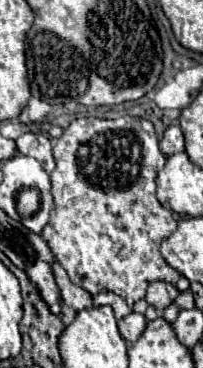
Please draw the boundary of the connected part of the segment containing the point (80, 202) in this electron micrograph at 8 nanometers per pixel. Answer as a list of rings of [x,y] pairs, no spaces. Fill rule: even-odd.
[[[122,116],[116,120],[76,118],[64,134],[54,140],[54,160],[56,170],[50,174],[54,210],[50,212],[50,222],[42,230],[42,238],[60,266],[68,272],[70,280],[90,294],[110,290],[122,296],[128,306],[144,298],[150,282],[162,280],[176,284],[180,274],[170,268],[160,254],[160,242],[174,232],[176,220],[156,198],[156,174],[162,170],[166,158],[158,148],[152,122],[136,116]]]

